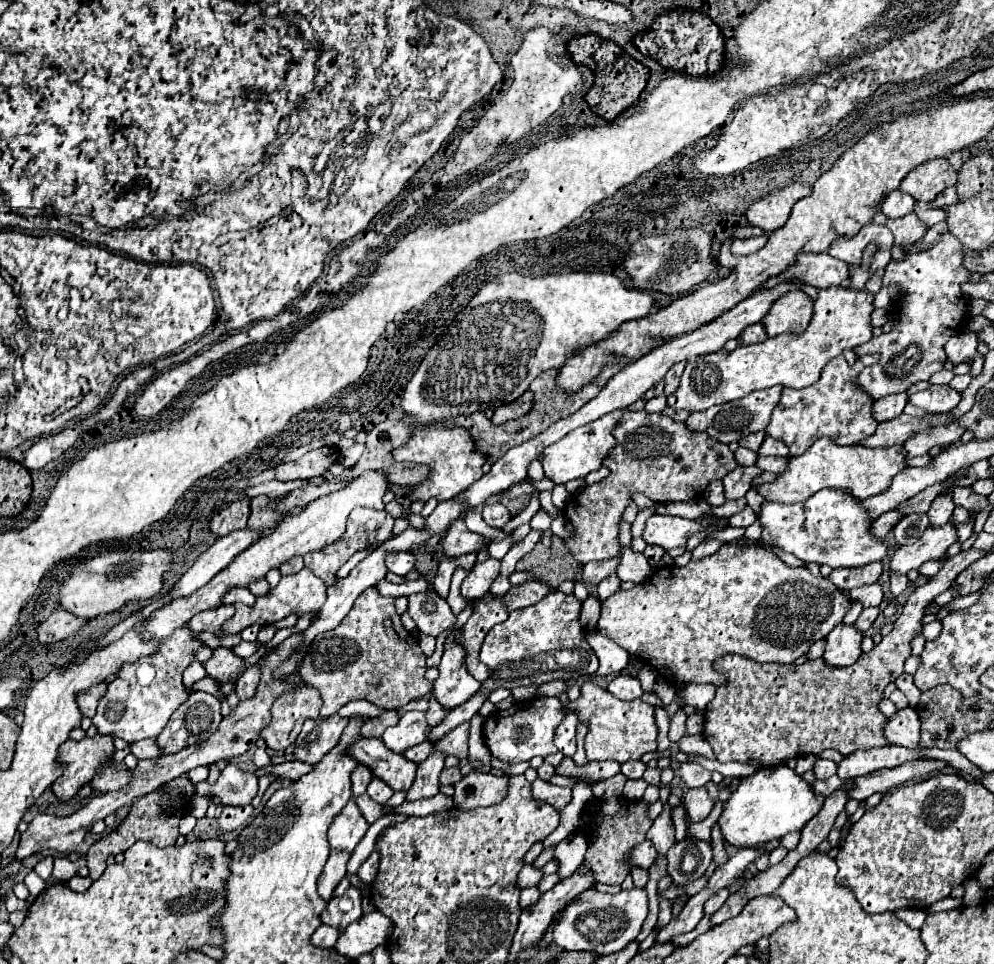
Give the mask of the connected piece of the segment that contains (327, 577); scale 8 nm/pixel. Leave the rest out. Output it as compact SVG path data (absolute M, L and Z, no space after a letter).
M354 509L354 513L350 513L348 521L346 521L346 531L344 535L334 541L332 545L328 545L326 549L318 551L318 553L308 553L304 555L304 563L306 567L318 575L326 585L334 585L336 583L336 571L360 549L366 549L372 541L386 541L390 539L392 533L392 525L394 525L394 517L386 511L374 511L374 509Z

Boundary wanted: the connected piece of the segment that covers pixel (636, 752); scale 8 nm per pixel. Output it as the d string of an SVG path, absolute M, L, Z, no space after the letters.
M584 681L580 687L580 697L576 701L568 701L564 711L576 713L578 723L584 723L588 727L588 733L584 737L588 761L612 759L618 763L626 763L630 759L640 759L648 751L656 751L658 727L654 721L654 707L644 703L642 699L622 701L594 681Z

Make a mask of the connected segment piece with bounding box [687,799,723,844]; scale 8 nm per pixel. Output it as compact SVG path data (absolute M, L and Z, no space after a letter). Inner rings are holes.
M717 800L710 815L702 822L688 823L687 836L693 839L703 840L709 844L712 843L711 829L718 821L723 809L723 802Z

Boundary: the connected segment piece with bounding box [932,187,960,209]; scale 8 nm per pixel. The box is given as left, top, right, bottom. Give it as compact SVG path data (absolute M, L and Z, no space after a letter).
M948 187L948 189L944 189L934 201L932 201L932 207L936 207L936 209L940 209L940 207L944 207L944 205L954 205L954 203L958 203L960 199L958 199L958 195L956 195L956 187Z

